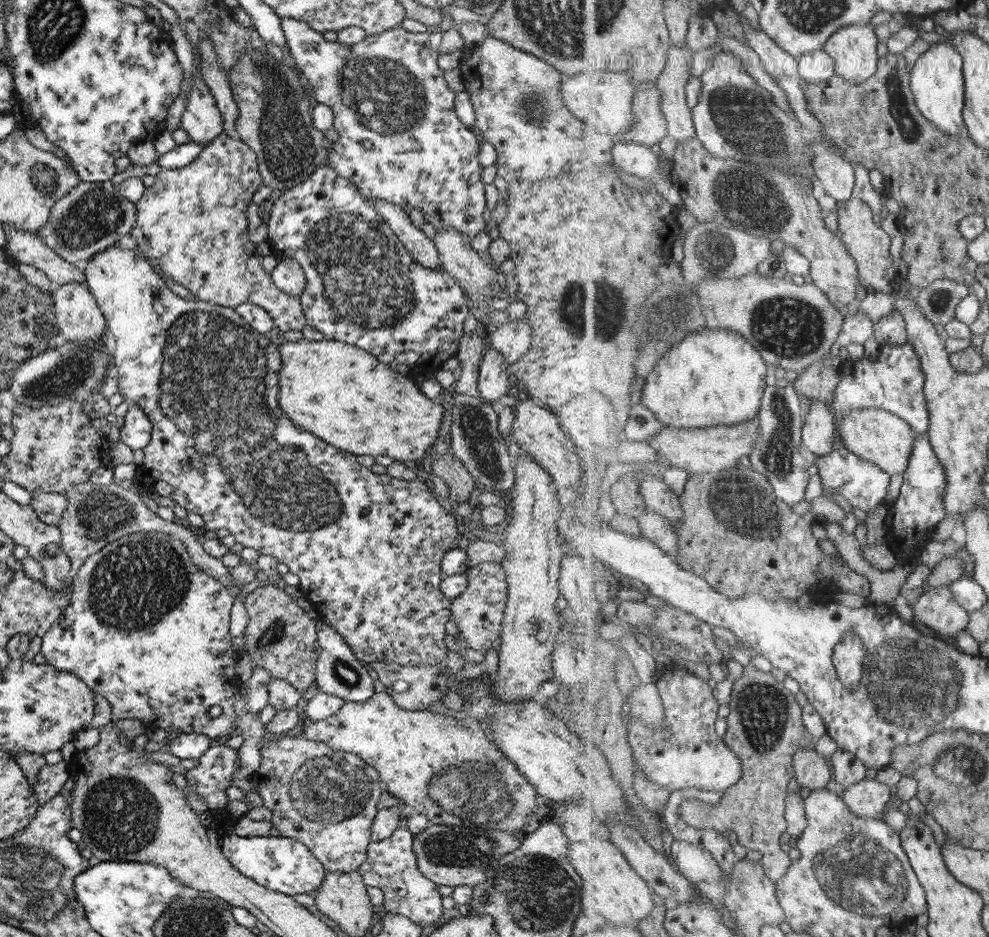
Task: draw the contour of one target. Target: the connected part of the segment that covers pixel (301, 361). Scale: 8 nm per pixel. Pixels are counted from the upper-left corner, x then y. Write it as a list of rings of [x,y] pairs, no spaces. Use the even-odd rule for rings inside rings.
[[[308,334],[303,339],[277,343],[280,354],[278,370],[279,408],[297,424],[299,430],[311,432],[338,450],[352,455],[389,456],[403,463],[425,455],[437,436],[442,406],[439,399],[431,400],[421,394],[412,376],[395,372],[387,364],[360,348]]]

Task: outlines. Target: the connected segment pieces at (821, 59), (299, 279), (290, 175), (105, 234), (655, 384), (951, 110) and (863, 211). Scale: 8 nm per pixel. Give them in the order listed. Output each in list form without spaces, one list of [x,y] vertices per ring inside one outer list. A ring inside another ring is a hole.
[[[824,49],[803,54],[797,61],[799,77],[808,83],[820,85],[836,74],[834,58]]]
[[[278,258],[270,272],[271,282],[287,296],[299,298],[306,285],[302,268],[295,260]]]
[[[249,49],[236,58],[226,76],[237,108],[237,138],[255,154],[257,172],[263,185],[272,190],[291,189],[309,177],[318,166],[326,164],[327,151],[334,143],[326,140],[324,134],[311,125],[309,113],[314,103],[299,70],[293,70],[285,61],[273,59],[267,51]]]
[[[80,181],[50,206],[46,223],[38,230],[38,238],[56,256],[82,270],[91,256],[116,244],[125,234],[130,234],[134,222],[134,203],[117,194],[116,187],[110,181]]]
[[[703,327],[700,331],[693,331],[693,336],[688,334],[681,344],[677,344],[677,348],[671,347],[669,352],[665,354],[665,358],[661,357],[661,360],[657,361],[657,366],[654,368],[654,376],[650,376],[640,385],[643,387],[642,391],[642,404],[645,407],[649,407],[656,417],[666,426],[675,426],[677,428],[705,428],[719,425],[738,425],[745,421],[755,419],[762,406],[762,402],[765,396],[765,389],[767,386],[767,364],[764,356],[755,348],[754,344],[751,344],[741,333],[737,331],[730,331],[729,329],[717,329],[711,327]]]
[[[942,39],[930,47],[911,69],[910,84],[917,99],[917,107],[921,108],[926,120],[931,120],[933,125],[950,135],[959,135],[966,128],[964,56],[950,42]]]
[[[852,197],[849,200],[838,201],[837,214],[837,233],[844,240],[848,253],[857,262],[859,284],[866,288],[872,287],[874,292],[890,294],[891,286],[887,280],[893,280],[893,275],[896,274],[895,268],[893,268],[893,258],[889,252],[891,250],[891,236],[881,228],[880,224],[873,222],[872,208],[861,199]],[[887,286],[889,286],[889,290],[883,290]]]

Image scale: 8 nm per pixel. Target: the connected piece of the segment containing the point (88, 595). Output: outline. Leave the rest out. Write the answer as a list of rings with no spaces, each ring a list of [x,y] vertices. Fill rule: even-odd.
[[[134,532],[107,543],[103,548],[88,556],[84,563],[72,572],[71,577],[73,592],[71,592],[69,604],[61,612],[57,621],[45,632],[40,642],[40,653],[45,659],[45,663],[62,672],[73,673],[77,678],[83,680],[92,692],[103,696],[110,704],[110,714],[114,720],[137,718],[148,732],[160,729],[170,733],[176,730],[179,731],[179,734],[195,733],[207,736],[214,743],[224,741],[237,722],[233,703],[237,696],[236,689],[241,683],[235,675],[236,653],[231,650],[229,635],[230,609],[234,601],[232,593],[223,584],[193,564],[180,540],[160,532]],[[209,706],[219,706],[222,710],[219,716],[209,717],[206,711]]]

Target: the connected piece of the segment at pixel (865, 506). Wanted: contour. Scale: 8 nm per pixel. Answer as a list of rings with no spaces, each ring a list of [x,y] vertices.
[[[837,430],[834,440],[834,451],[824,456],[816,456],[815,464],[819,468],[825,490],[825,495],[838,494],[843,496],[853,507],[862,508],[865,512],[874,511],[877,506],[883,504],[887,496],[887,488],[891,482],[891,475],[883,472],[876,464],[863,460],[854,452],[851,452],[842,441],[840,430]]]

